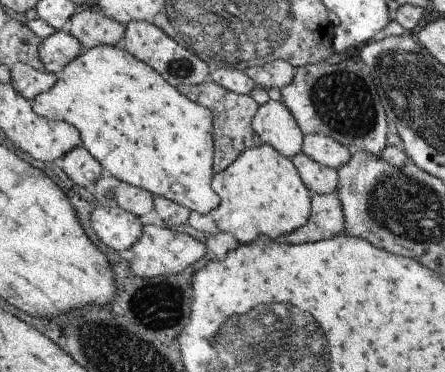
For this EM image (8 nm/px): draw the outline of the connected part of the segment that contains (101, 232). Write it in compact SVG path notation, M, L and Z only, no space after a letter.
M98 206L92 211L90 223L95 234L114 251L130 249L143 232L143 223L135 213L122 208Z

